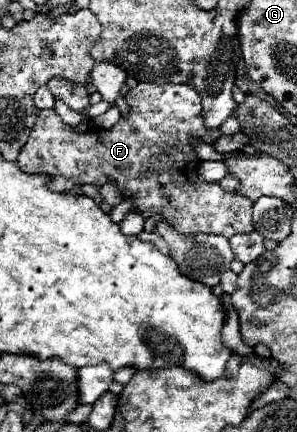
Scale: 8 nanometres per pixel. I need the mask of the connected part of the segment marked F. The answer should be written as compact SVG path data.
M143 82L137 84L137 88L129 90L127 102L133 108L133 112L127 118L121 118L111 130L89 130L85 134L75 132L75 128L67 126L55 110L41 110L37 114L37 122L31 128L31 136L27 144L21 148L17 166L27 174L47 174L51 176L51 190L55 192L67 192L73 190L73 186L93 184L101 188L107 182L113 182L117 190L123 194L123 198L130 198L133 202L133 210L141 210L145 218L151 218L155 214L161 216L163 222L171 224L179 234L221 234L225 238L231 238L235 234L251 232L253 220L251 220L251 208L253 202L249 198L243 198L241 194L225 192L219 182L207 182L199 174L201 160L195 156L195 140L203 140L207 144L215 144L215 140L221 136L217 130L207 130L203 122L203 106L199 94L189 84L151 84Z

